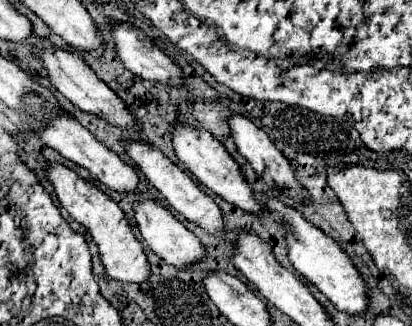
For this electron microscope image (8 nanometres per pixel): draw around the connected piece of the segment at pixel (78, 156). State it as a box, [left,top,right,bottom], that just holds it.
[35,116,139,194]

